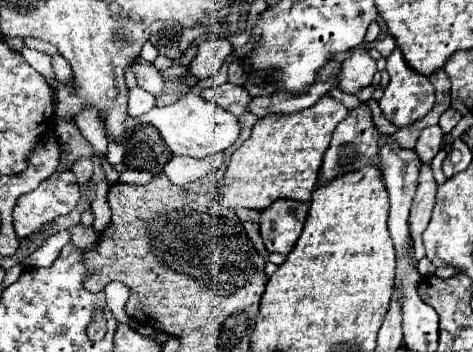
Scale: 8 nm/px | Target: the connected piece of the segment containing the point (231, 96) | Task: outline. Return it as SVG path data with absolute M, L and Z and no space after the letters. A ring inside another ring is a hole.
M231 82L213 86L213 88L205 88L203 96L211 102L217 102L221 108L229 110L229 114L233 114L233 116L241 116L241 114L249 112L249 102L253 100L253 96L247 92L247 88L231 84Z

